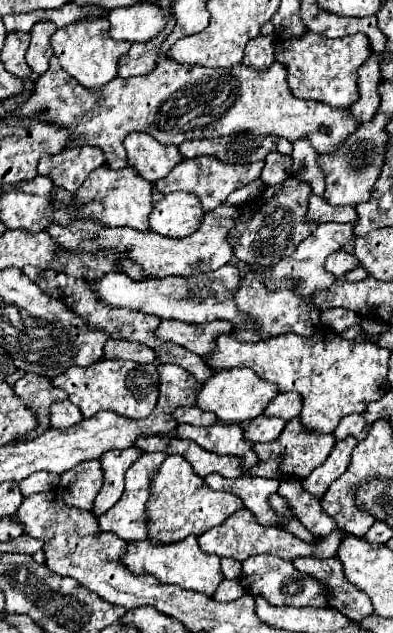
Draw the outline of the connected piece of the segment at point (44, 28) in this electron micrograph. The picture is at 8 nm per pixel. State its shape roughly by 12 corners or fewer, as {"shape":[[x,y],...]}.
{"shape":[[39,20],[31,34],[27,64],[43,74],[53,56],[51,34],[57,26]]}

